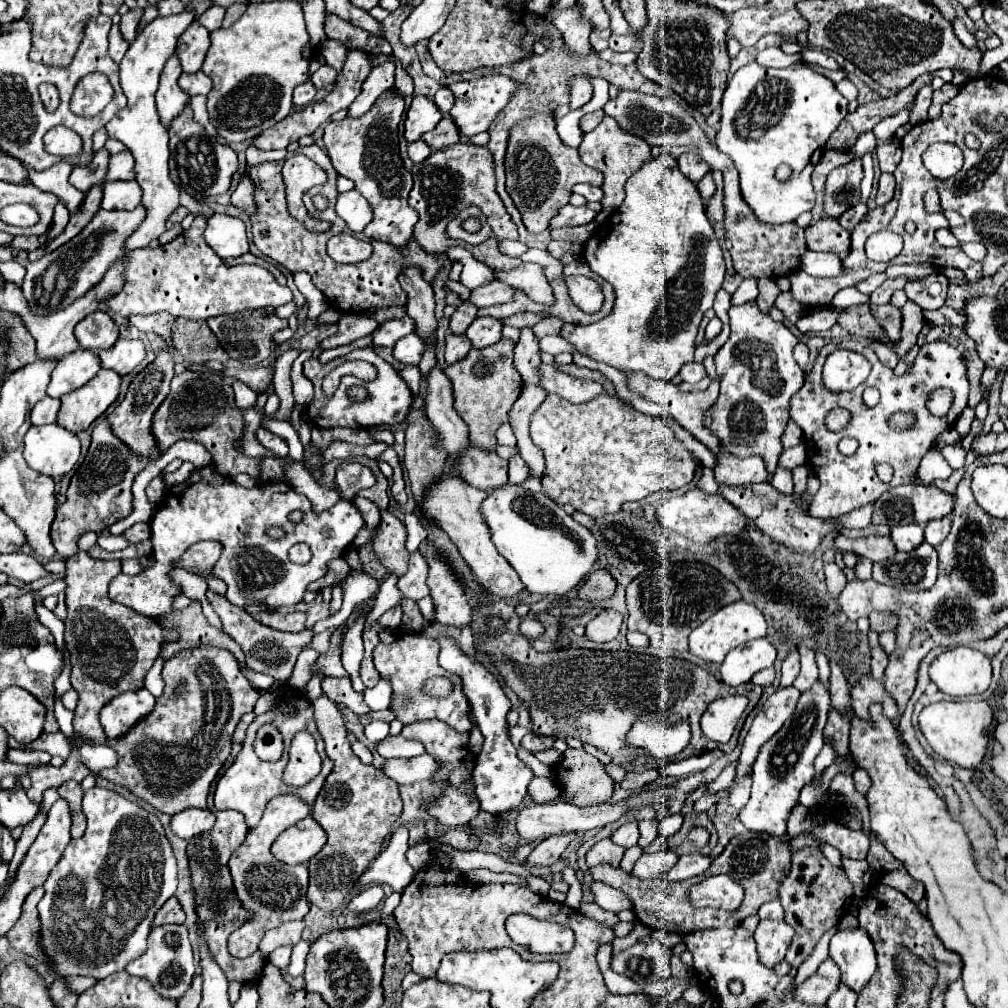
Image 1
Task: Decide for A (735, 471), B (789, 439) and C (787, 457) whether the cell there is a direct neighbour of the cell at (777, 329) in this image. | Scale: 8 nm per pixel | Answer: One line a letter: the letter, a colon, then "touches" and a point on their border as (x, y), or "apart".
A: touches (749, 456)
B: touches (782, 433)
C: touches (778, 458)

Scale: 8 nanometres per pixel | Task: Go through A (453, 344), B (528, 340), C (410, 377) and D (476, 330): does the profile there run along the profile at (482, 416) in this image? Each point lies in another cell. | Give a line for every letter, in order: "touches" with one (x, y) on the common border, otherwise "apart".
A: touches (460, 359)
B: touches (515, 367)
C: apart
D: touches (488, 345)

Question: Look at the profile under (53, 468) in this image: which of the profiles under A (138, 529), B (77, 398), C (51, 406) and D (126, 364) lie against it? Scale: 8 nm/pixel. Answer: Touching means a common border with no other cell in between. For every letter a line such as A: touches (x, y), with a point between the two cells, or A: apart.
A: apart
B: touches (65, 428)
C: touches (44, 424)
D: apart

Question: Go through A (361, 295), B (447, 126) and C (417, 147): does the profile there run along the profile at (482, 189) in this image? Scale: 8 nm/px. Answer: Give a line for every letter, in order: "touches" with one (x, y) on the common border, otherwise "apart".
A: touches (419, 243)
B: touches (447, 145)
C: touches (425, 158)

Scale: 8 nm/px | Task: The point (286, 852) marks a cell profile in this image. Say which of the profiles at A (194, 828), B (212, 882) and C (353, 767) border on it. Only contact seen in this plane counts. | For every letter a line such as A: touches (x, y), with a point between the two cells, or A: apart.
A: apart
B: apart
C: touches (323, 831)

